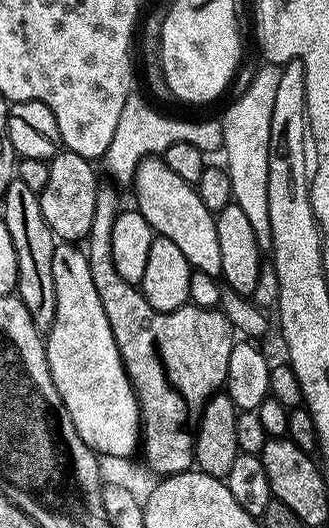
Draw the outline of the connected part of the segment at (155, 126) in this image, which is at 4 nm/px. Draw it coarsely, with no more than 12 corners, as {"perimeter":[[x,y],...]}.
{"perimeter":[[139,93],[121,109],[105,156],[130,184],[140,163],[177,141],[223,138],[218,118],[186,123]]}

